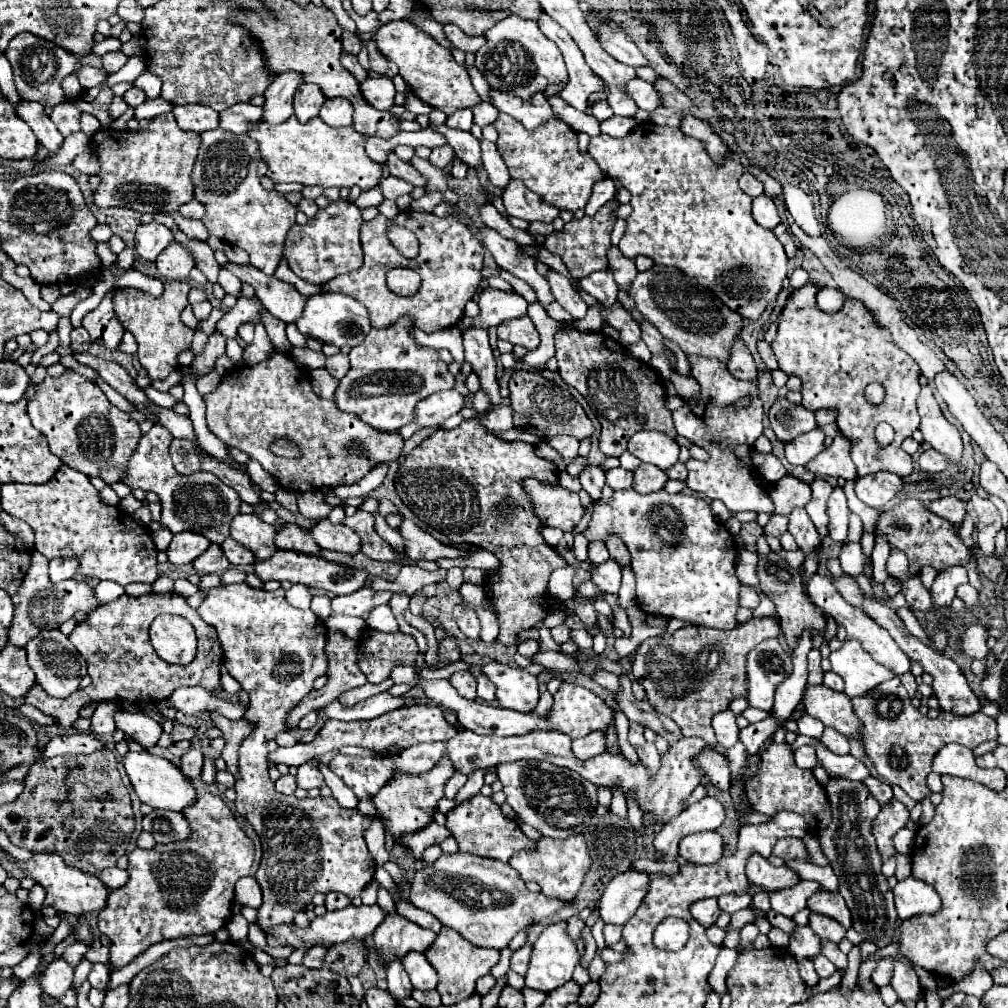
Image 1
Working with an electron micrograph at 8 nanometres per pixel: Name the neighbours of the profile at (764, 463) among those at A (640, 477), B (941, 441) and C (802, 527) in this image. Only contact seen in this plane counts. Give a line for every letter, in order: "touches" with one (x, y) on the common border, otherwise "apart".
A: apart
B: apart
C: apart

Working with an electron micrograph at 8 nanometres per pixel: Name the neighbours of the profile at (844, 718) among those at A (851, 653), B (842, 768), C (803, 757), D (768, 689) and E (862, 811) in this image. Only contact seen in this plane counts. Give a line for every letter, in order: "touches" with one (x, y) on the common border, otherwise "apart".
A: touches (847, 695)
B: apart
C: apart
D: apart
E: apart

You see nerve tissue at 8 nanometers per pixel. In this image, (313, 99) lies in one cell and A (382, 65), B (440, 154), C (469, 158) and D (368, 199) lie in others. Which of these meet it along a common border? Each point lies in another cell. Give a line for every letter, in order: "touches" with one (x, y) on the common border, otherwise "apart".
A: apart
B: apart
C: apart
D: apart

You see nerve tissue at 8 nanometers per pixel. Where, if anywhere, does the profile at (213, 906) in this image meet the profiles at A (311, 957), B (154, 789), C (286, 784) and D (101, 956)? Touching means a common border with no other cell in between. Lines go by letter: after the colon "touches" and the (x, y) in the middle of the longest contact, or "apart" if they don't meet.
A: apart
B: touches (190, 806)
C: apart
D: touches (110, 958)

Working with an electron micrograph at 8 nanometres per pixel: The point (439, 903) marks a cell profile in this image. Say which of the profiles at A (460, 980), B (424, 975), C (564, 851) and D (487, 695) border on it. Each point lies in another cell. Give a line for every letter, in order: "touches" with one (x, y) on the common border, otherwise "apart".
A: touches (468, 940)
B: apart
C: touches (555, 897)
D: apart

